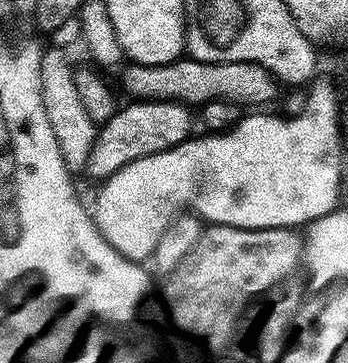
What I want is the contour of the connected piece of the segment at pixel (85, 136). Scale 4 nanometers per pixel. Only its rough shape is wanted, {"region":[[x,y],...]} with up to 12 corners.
{"region":[[45,50],[42,101],[68,170],[83,172],[98,125],[74,63]]}

